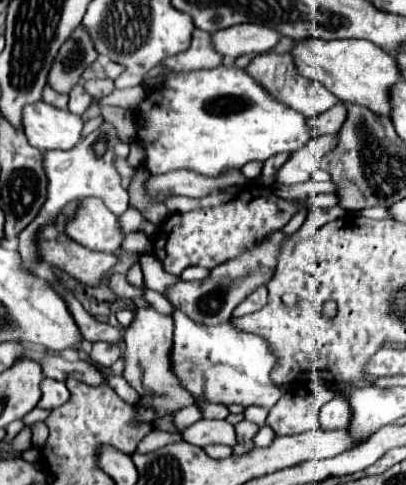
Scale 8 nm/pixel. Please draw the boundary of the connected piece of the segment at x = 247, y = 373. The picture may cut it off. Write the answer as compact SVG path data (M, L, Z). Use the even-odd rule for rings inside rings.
M175 310L173 320L173 372L181 380L183 388L191 392L193 398L205 398L209 402L225 406L255 404L269 410L283 396L283 392L275 388L275 384L269 378L276 358L263 338L233 330L231 322L225 322L221 326L197 326L197 322L185 318L179 310Z

